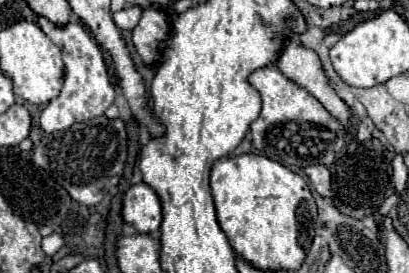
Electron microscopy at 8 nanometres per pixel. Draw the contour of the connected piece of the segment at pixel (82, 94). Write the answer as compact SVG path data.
M39 17L39 27L57 47L61 47L63 63L65 63L65 85L59 97L49 101L49 105L43 109L41 119L39 119L41 129L47 133L53 133L53 131L71 127L73 123L81 123L81 121L103 115L115 99L115 89L109 81L107 65L103 61L99 45L91 41L91 35L79 23L69 23L67 27L55 27L47 19Z

